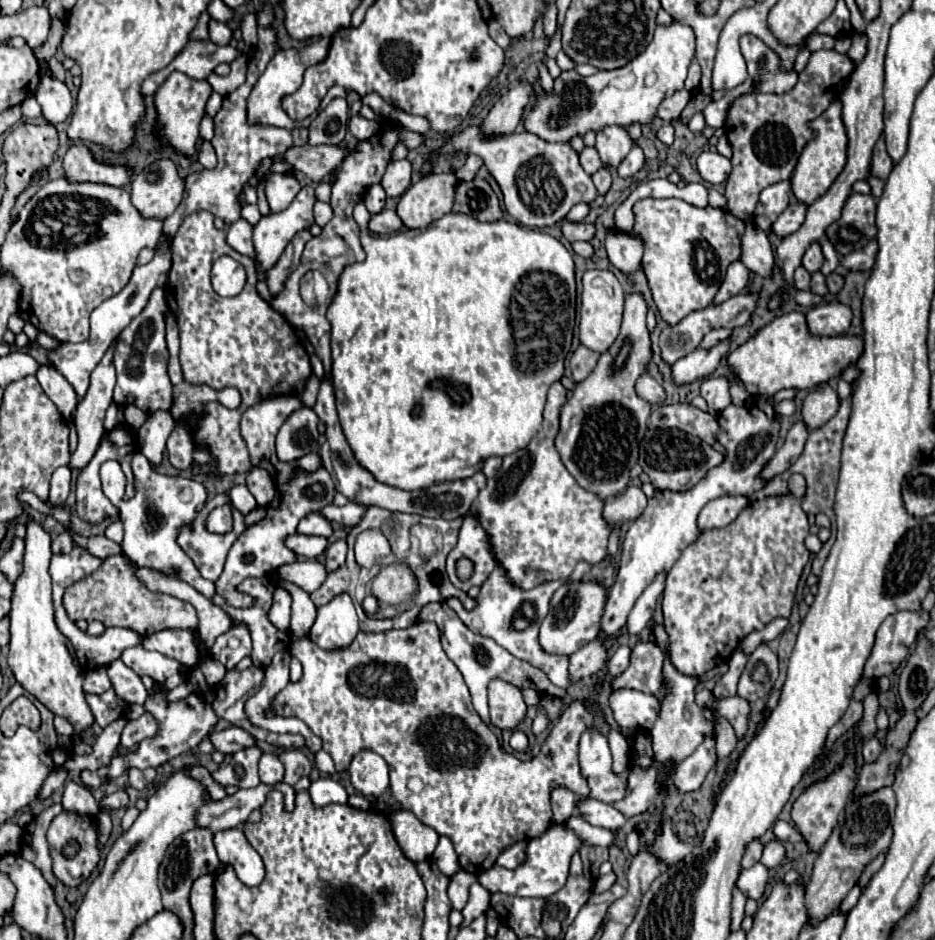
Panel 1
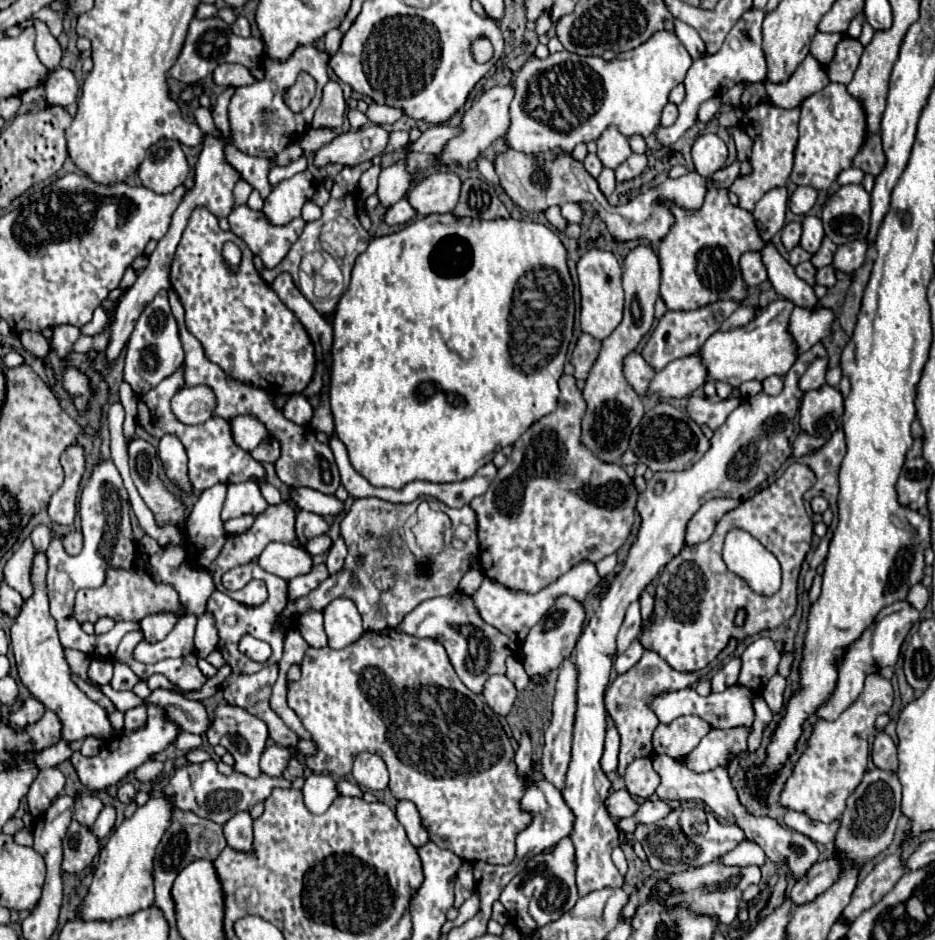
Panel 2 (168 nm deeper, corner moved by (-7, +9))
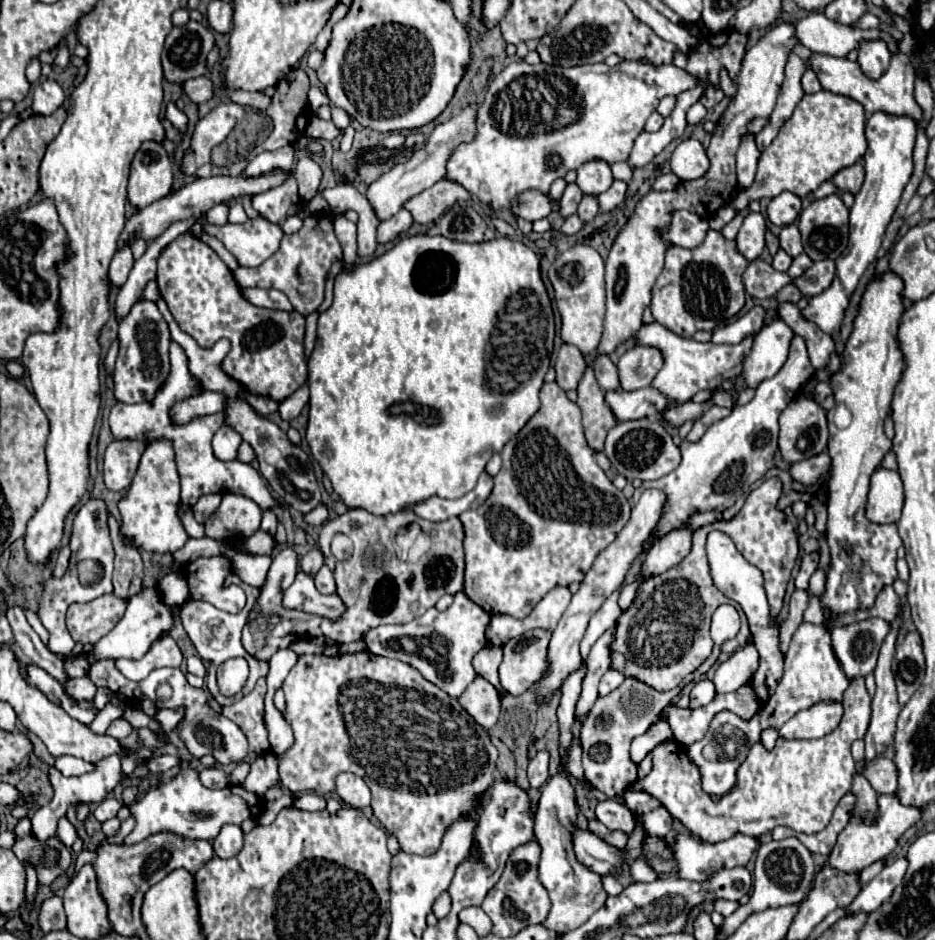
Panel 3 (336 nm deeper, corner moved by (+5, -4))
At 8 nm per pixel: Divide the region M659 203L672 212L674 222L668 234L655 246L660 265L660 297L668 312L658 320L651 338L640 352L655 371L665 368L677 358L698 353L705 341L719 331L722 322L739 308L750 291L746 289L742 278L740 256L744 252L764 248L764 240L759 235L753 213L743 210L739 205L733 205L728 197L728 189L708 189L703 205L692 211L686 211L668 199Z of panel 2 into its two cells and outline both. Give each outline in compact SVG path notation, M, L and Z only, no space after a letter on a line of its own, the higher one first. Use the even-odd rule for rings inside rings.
M708 189L703 205L686 211L668 199L659 202L672 212L674 222L668 234L655 246L660 265L660 297L668 310L691 311L717 302L736 300L742 302L750 290L746 289L740 270L740 256L747 251L764 248L764 240L757 230L753 213L733 205L728 197L728 189Z
M717 300L707 306L697 308L697 310L691 311L671 311L665 312L664 316L658 320L658 324L654 331L651 333L651 338L643 347L643 358L646 363L650 364L650 367L655 368L655 371L661 370L677 360L677 358L684 358L691 354L698 353L698 349L701 349L710 336L719 331L719 328L723 321L725 321L737 308L739 308L741 302L736 300Z

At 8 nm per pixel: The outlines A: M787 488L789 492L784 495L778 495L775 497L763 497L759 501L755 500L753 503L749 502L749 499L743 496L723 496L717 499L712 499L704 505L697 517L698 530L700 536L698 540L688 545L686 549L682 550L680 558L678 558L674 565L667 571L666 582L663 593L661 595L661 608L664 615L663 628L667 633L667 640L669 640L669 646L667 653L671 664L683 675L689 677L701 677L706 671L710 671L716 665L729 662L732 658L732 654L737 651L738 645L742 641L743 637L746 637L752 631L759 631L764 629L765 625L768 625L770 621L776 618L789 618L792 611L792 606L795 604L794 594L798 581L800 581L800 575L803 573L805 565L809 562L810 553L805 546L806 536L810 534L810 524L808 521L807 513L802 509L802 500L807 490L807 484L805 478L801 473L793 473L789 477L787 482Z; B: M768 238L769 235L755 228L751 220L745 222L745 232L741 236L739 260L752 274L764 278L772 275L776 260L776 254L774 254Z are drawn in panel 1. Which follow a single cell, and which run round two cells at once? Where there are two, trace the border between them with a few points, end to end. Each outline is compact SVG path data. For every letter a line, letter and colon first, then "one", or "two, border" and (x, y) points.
A: two, border (749, 502), (728, 524), (700, 532)
B: one

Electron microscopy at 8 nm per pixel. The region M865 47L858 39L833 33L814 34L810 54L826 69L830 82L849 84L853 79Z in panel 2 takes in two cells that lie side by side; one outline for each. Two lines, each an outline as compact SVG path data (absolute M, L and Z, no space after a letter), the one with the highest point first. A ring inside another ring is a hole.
M821 31L814 34L810 46L810 54L821 64L822 69L827 69L830 61L833 60L837 44L841 42L843 37L845 36L841 34L824 34Z
M843 37L837 44L834 58L826 69L830 82L849 84L859 67L864 50L865 47L858 39Z

